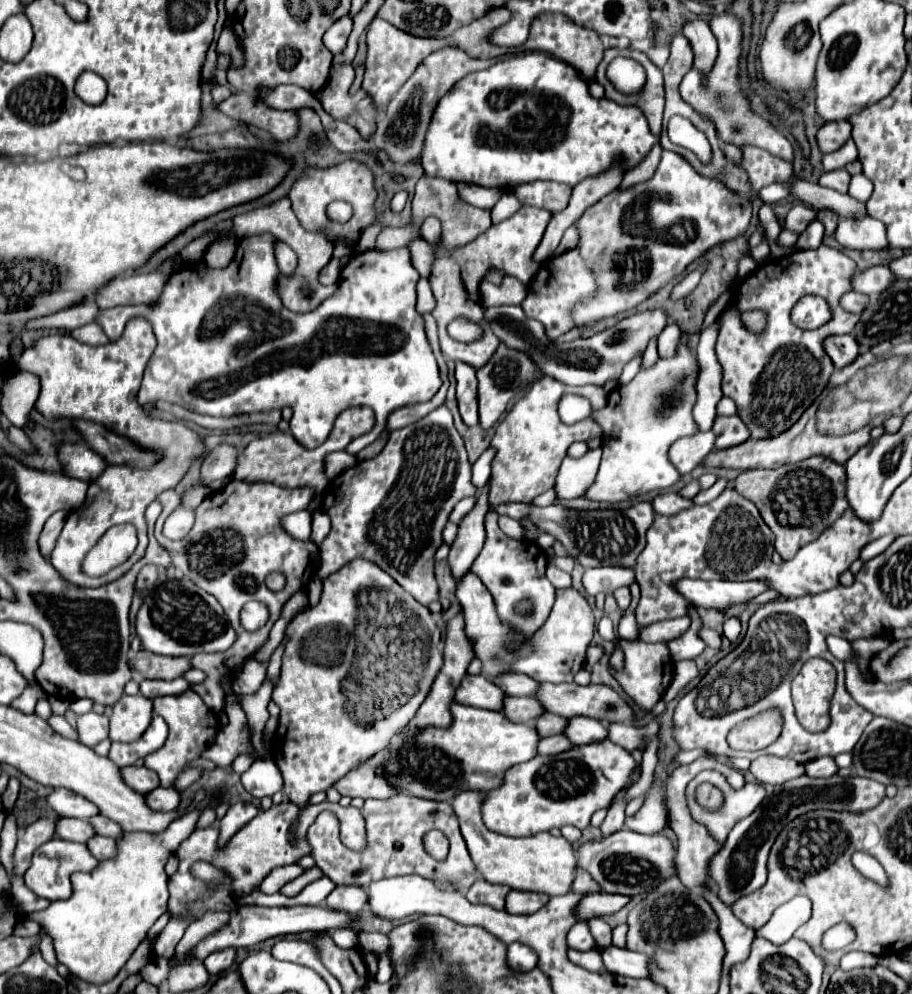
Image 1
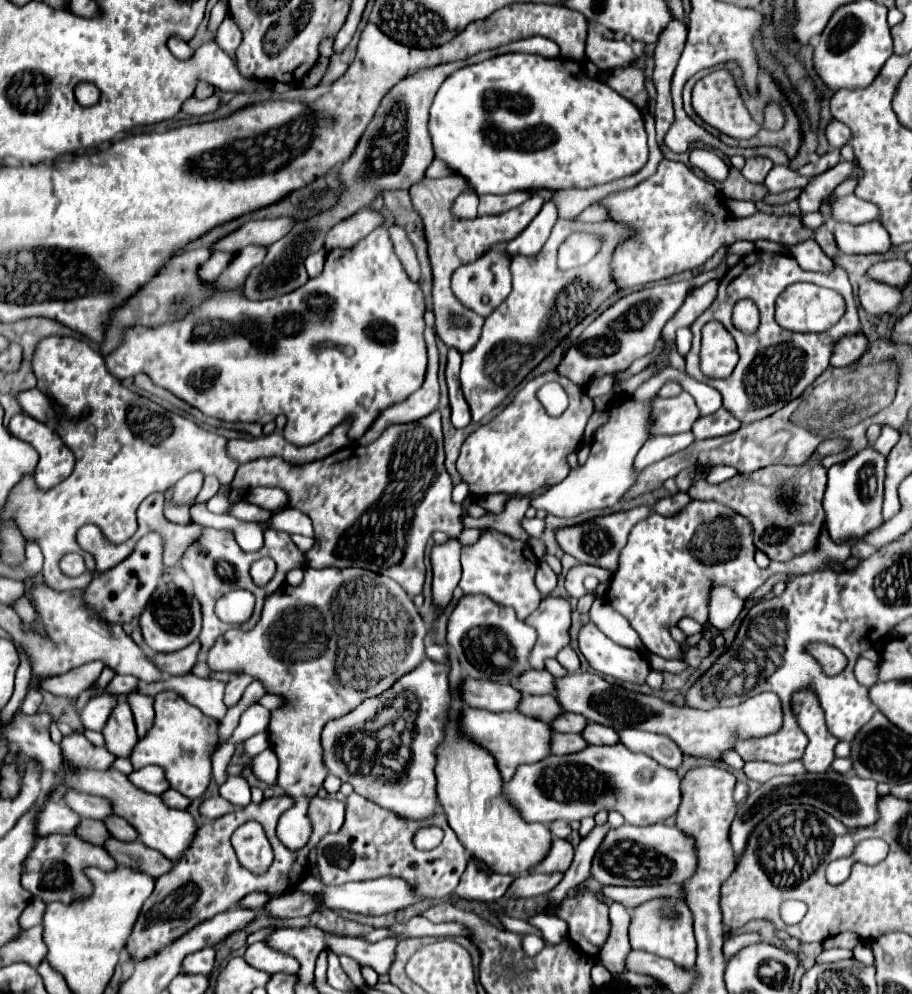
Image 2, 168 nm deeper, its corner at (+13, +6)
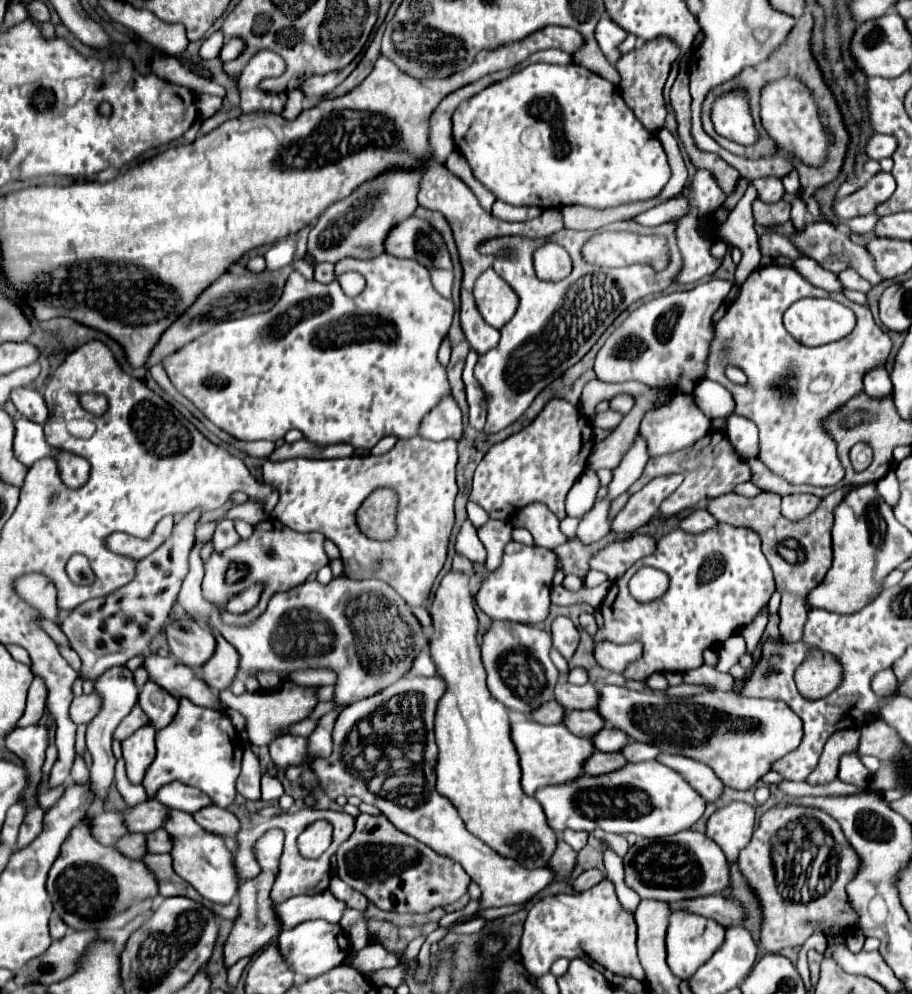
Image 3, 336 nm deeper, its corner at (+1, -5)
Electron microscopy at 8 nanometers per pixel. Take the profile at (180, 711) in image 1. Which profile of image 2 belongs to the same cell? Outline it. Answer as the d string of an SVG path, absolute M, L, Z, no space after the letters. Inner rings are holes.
M160 692L154 696L156 720L152 730L134 746L130 760L134 770L144 768L148 764L160 766L166 770L166 780L178 792L188 798L200 798L210 782L212 764L210 750L216 742L216 726L218 722L202 714L200 708L186 702L186 698L178 692Z

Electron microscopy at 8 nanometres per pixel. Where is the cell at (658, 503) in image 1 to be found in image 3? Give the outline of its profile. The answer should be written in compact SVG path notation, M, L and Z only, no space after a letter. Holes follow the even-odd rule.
M692 511L686 519L682 519L680 529L686 533L704 533L718 525L718 521L708 511Z

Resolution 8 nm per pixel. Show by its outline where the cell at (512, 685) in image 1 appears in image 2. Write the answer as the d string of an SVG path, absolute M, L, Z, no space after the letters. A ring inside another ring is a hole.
M528 670L514 682L514 688L522 694L552 694L554 676L546 670Z

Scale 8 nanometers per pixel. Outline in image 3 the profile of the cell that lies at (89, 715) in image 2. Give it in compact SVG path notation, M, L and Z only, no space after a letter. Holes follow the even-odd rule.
M134 705L132 711L130 711L130 713L122 719L122 723L116 727L114 739L122 741L122 739L130 737L134 731L138 731L140 727L146 727L146 725L150 725L150 719L146 719L146 713L144 713L138 705Z

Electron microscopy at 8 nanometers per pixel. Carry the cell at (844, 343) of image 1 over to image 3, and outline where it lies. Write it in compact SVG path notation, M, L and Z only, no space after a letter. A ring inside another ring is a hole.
M880 367L880 369L866 373L864 391L868 397L874 397L874 399L884 399L884 397L892 395L892 383L890 383L888 371L884 367Z

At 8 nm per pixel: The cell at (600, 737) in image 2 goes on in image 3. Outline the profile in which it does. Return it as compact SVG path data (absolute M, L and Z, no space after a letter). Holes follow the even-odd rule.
M632 741L632 743L628 743L628 745L624 747L622 755L624 755L630 763L640 763L640 761L654 761L654 759L658 759L660 751L658 751L658 747L654 747L654 745Z

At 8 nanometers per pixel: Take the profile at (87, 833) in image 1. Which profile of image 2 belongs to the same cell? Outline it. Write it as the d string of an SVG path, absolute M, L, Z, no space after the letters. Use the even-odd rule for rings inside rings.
M82 820L82 824L78 824L78 832L74 834L82 836L82 840L90 844L102 844L110 836L100 820Z

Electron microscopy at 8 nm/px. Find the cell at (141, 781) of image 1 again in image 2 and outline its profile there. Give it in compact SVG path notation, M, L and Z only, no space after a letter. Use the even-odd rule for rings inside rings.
M144 766L140 770L134 770L128 780L144 790L144 792L150 792L150 794L160 794L160 792L166 792L170 788L170 784L166 782L164 778L164 770L158 768L158 766Z

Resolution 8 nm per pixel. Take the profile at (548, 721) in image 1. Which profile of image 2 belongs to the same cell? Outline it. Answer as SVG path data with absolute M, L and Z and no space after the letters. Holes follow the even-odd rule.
M564 712L562 716L558 716L558 720L552 720L550 726L556 730L556 732L582 732L582 728L586 726L586 718L584 716L578 716L578 714L570 714L570 712Z

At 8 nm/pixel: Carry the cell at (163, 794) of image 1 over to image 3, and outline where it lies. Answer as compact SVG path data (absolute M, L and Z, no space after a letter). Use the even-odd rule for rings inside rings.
M204 807L194 813L194 819L210 833L222 835L222 837L234 837L240 829L240 821L234 813L222 807Z

